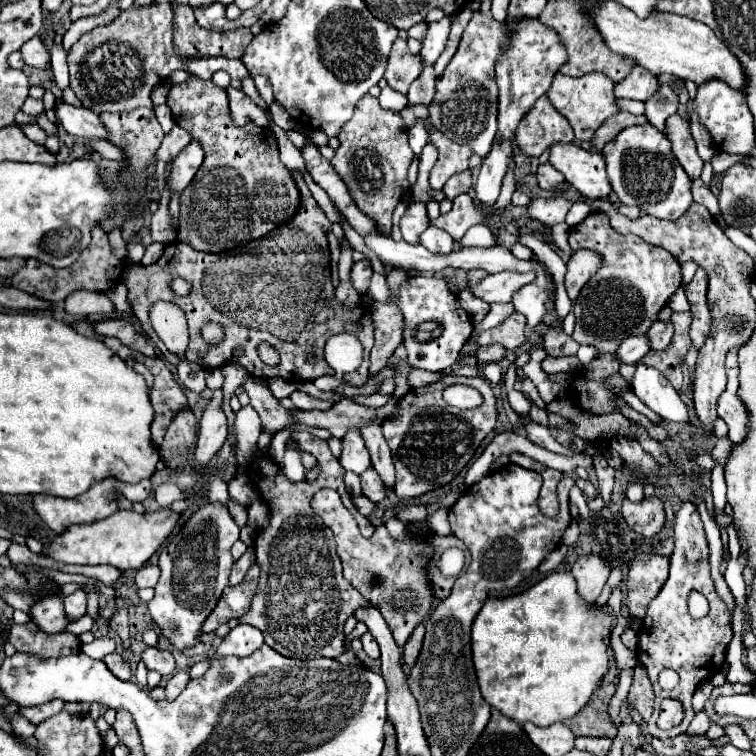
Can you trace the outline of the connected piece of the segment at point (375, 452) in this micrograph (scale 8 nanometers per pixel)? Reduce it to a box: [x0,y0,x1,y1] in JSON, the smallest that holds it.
[360,421,394,487]

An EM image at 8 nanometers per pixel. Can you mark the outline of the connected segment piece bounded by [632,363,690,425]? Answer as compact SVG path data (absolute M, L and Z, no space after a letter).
M644 363L636 365L632 391L644 405L648 405L662 419L678 425L690 425L688 407L684 405L682 397L670 385L670 381L654 367L648 367Z

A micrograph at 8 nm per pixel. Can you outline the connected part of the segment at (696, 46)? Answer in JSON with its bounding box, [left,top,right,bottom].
[590,1,746,91]

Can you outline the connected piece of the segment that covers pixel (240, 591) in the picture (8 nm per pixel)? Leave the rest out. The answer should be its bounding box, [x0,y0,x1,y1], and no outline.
[204,561,260,633]

